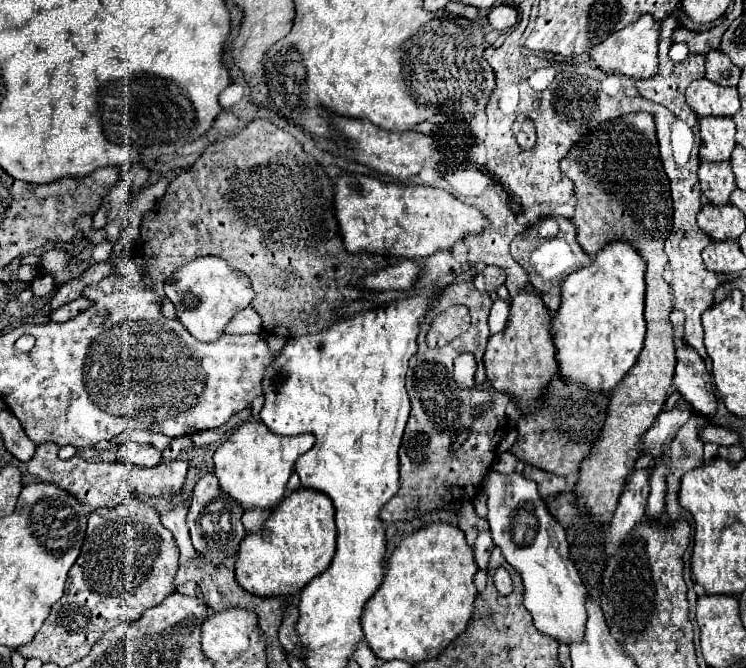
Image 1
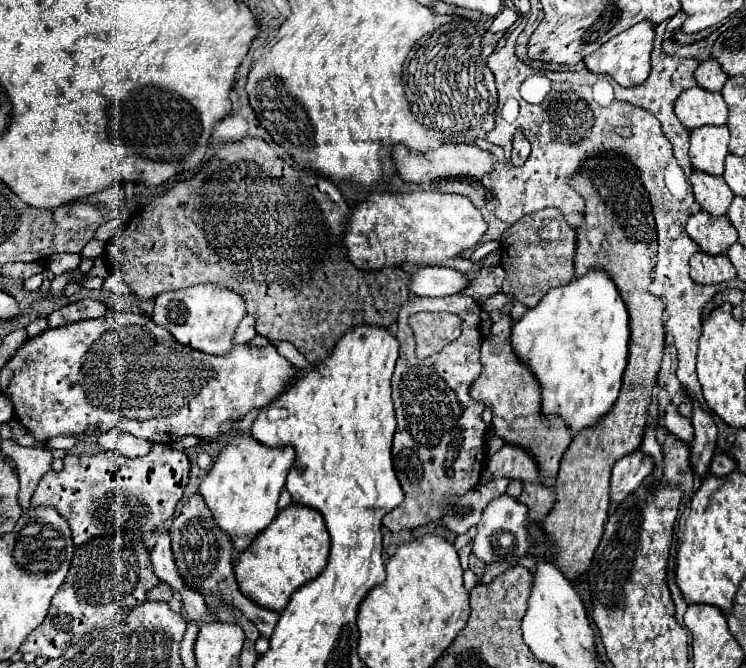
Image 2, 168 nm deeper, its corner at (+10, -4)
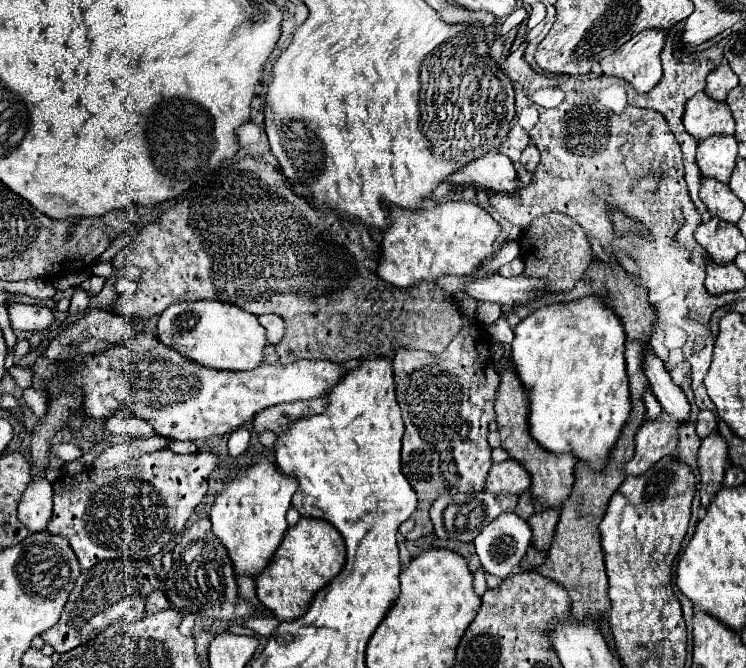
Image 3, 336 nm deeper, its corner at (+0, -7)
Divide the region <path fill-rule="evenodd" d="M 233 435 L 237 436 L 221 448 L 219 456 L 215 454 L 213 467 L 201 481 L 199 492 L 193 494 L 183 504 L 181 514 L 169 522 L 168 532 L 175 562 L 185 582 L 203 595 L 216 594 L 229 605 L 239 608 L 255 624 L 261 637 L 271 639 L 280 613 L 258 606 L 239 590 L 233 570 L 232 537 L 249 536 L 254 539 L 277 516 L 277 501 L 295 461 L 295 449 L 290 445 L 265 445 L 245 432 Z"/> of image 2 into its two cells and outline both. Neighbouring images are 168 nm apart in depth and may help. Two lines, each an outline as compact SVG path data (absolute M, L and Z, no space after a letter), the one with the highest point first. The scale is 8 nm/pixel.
M245 432L233 435L237 436L221 448L219 456L215 454L213 467L201 481L199 492L225 533L230 537L249 536L254 539L277 516L277 501L295 461L295 449L290 445L265 445Z
M201 493L193 494L183 504L183 510L180 513L169 522L168 532L170 532L175 562L182 578L188 582L189 586L196 587L197 590L201 591L203 595L216 594L216 596L225 599L229 605L239 608L243 615L255 624L261 637L271 639L280 613L258 606L239 590L233 570L234 546L232 537L217 525L215 518L213 518L213 512L205 504Z

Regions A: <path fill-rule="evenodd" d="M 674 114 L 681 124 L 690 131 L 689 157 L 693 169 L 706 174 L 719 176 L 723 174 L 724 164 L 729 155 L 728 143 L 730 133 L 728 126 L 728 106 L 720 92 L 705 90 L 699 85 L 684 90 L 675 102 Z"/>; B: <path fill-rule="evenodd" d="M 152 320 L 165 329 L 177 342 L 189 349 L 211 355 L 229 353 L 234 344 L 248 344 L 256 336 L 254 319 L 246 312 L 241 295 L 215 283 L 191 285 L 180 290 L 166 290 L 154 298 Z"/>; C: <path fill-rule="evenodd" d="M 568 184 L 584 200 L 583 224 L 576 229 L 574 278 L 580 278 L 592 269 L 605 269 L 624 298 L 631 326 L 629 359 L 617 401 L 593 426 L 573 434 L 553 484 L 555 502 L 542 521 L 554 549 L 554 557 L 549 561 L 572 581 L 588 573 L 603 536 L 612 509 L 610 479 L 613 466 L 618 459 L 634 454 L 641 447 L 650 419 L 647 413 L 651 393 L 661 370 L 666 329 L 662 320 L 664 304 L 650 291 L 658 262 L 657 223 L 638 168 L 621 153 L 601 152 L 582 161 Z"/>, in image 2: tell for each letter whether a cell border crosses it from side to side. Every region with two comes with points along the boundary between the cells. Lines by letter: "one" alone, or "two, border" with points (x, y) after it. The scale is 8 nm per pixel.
A: two, border (725, 125), (706, 124), (689, 130)
B: two, border (247, 312), (233, 330), (232, 341), (234, 343)
C: one

